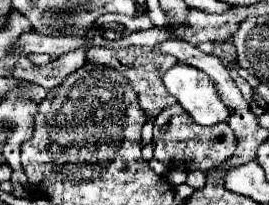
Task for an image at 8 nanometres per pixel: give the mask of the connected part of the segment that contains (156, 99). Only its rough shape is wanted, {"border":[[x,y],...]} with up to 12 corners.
{"border":[[92,47],[88,59],[118,69],[142,109],[176,103],[162,75],[174,57],[154,47]]}

